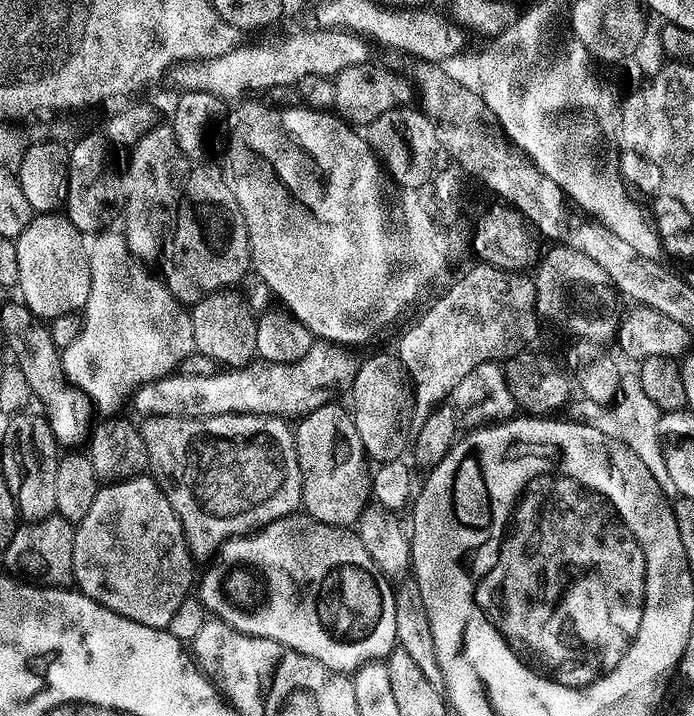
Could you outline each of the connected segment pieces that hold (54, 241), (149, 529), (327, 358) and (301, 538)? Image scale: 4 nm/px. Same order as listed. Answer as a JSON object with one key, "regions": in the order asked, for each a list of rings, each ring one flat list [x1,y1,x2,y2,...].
{"regions":[[[36,214,16,241,18,293,22,303,41,321,79,313,90,293,90,268,83,252,82,233,64,214]],[[141,474,128,480,117,480,97,487,94,503,86,518,75,525,72,533,74,554,72,555,72,578,75,587,94,602,138,622,142,626,167,629,168,623,176,616,176,611,184,604,188,587,193,587,193,557,184,542,184,531,175,510,166,502,160,488,151,475]],[[317,339,296,362,279,364,255,359,242,368,217,370,209,376,171,374,142,385,130,397,143,417,149,416,279,416,299,418,318,406,331,404,340,391,351,389,354,374,360,369,360,360,347,352,340,342]],[[303,514,284,516,280,520,270,522,265,528,252,533,251,536,239,536,233,540,227,540,221,548,217,548,216,554,211,557,208,566,209,568,204,572,204,577,201,580,199,577,198,580,198,588,200,584,200,600,212,611,209,613,215,619,224,620,230,627,242,634,265,636,282,646,298,650,298,654,306,654,310,658,322,662,322,666,326,666,330,670,345,674,355,672,363,664,387,661,393,648,397,647,396,631,394,630,394,622,398,619,396,614,396,593,391,587,388,589,380,585,381,573,366,554,366,550,359,538,356,537,355,531,319,524,318,521,311,520,309,516]]]}

